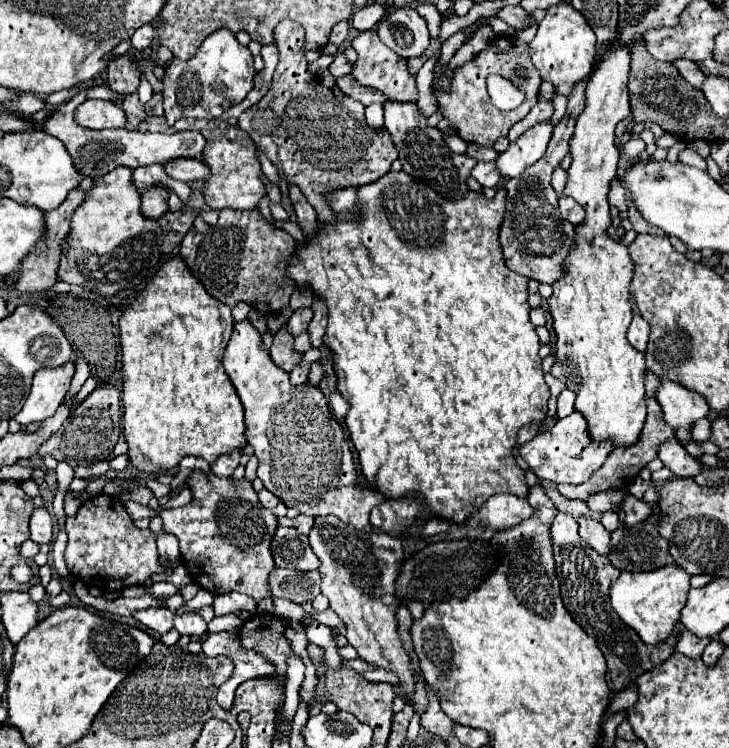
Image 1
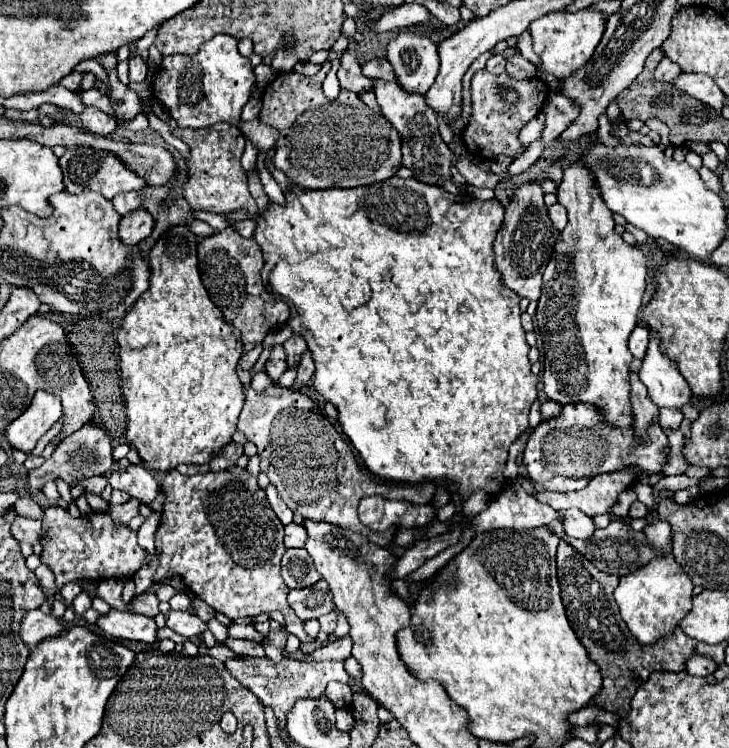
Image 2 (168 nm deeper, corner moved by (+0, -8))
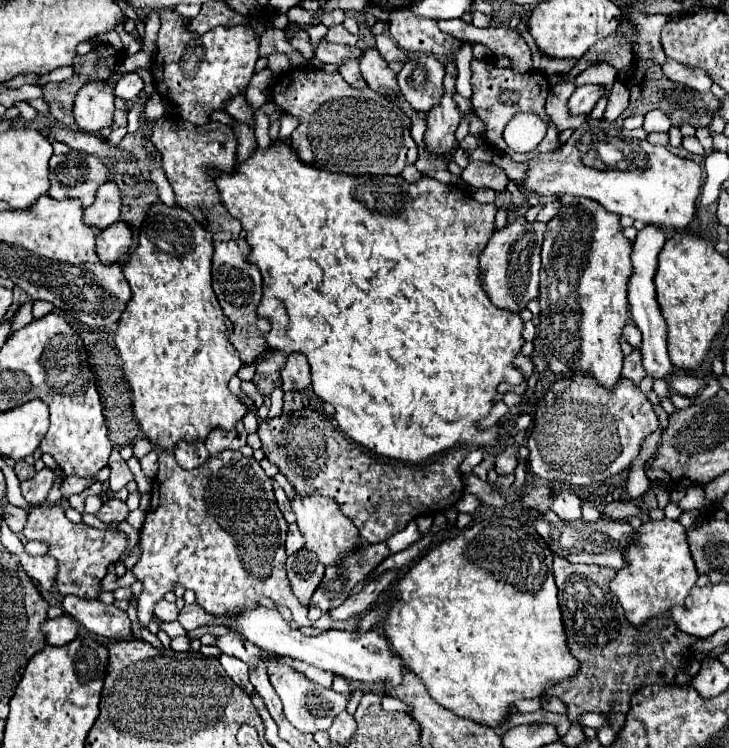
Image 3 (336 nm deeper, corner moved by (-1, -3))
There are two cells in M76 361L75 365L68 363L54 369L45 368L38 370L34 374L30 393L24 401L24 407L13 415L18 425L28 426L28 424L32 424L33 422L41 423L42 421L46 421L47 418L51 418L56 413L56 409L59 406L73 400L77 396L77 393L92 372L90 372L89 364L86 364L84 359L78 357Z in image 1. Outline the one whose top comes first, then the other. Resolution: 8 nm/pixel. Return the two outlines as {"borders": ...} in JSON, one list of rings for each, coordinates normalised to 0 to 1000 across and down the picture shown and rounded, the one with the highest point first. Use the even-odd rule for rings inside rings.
{"borders":[[[[107,477],[107,481],[104,483],[104,497],[102,497],[102,504],[96,511],[96,519],[93,519],[93,524],[91,524],[92,527],[88,531],[86,539],[100,535],[102,531],[106,529],[106,525],[110,523],[117,509],[126,500],[126,497],[123,497],[122,487],[118,487],[115,480]]],[[[97,485],[74,493],[52,495],[47,500],[33,544],[18,555],[25,568],[38,570],[45,564],[56,566],[70,559],[77,547],[86,540],[102,497],[104,492]]]]}

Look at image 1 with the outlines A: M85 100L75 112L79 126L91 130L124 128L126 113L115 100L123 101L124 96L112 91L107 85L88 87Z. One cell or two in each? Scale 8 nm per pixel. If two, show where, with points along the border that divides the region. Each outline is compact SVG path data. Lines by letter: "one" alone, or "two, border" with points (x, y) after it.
A: two, border (87, 99), (101, 99), (114, 100)

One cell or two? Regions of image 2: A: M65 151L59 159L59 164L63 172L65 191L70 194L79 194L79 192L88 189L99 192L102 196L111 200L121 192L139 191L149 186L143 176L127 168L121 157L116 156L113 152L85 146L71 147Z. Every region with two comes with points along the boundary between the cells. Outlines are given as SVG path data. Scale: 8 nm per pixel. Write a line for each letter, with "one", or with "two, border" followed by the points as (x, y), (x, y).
A: one

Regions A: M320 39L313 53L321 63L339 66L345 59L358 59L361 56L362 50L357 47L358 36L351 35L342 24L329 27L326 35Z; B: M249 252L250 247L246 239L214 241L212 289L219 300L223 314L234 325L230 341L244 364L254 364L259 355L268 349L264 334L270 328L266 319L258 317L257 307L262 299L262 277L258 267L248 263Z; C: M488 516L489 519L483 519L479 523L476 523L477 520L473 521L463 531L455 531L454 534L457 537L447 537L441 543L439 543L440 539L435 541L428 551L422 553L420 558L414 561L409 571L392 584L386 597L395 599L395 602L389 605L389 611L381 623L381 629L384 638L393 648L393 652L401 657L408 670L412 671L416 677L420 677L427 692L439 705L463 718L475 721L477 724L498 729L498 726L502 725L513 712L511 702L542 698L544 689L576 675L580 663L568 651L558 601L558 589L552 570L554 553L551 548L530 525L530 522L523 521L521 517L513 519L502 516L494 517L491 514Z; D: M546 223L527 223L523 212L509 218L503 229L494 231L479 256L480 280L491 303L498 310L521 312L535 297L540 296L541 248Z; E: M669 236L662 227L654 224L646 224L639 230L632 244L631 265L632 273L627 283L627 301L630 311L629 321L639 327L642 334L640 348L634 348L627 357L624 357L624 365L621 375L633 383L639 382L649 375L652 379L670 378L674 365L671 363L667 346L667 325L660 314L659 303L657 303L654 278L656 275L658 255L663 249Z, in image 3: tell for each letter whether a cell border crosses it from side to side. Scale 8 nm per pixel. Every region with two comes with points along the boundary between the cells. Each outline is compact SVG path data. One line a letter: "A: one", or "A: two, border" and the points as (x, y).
A: two, border (323, 38), (333, 43), (342, 43), (351, 47), (356, 46)
B: one
C: one
D: one
E: two, border (640, 347), (642, 365), (647, 374)

